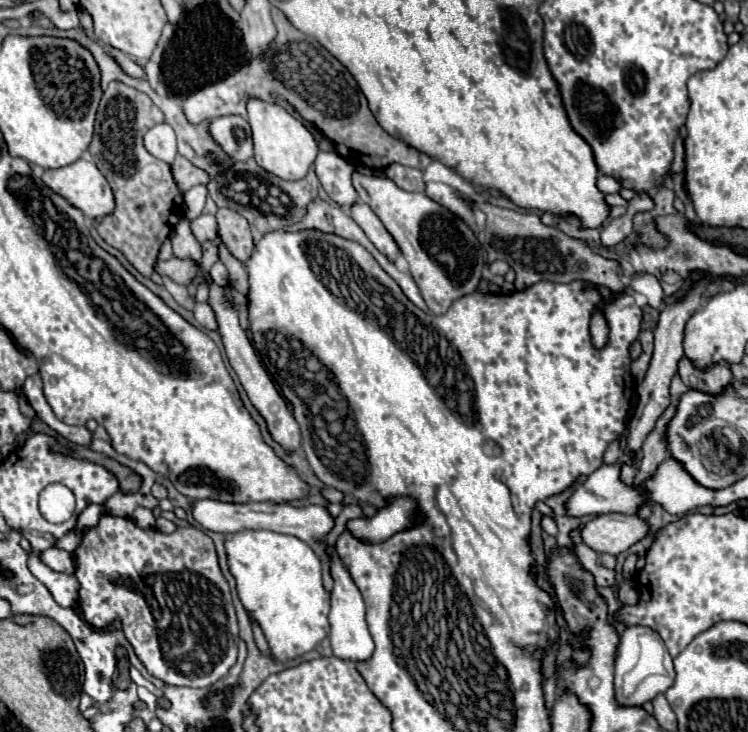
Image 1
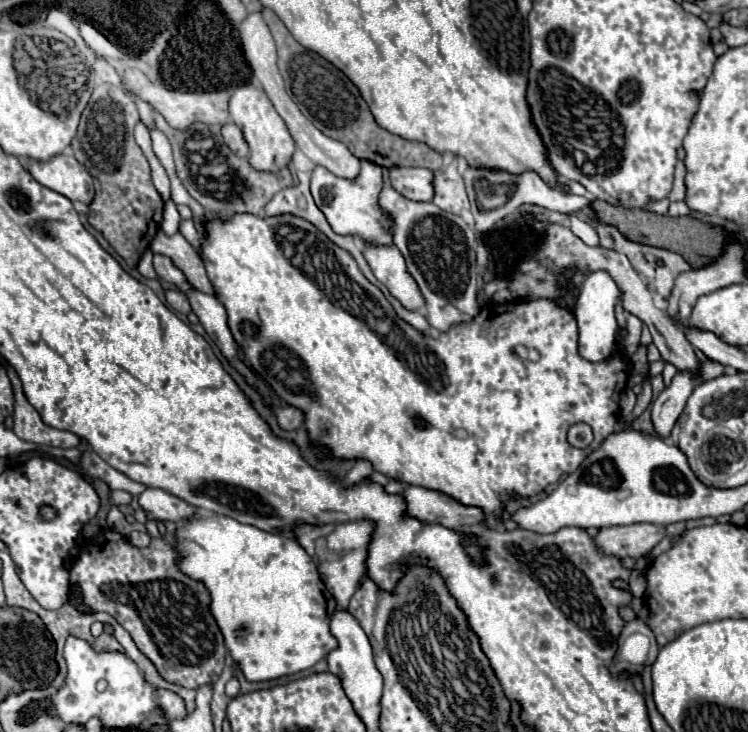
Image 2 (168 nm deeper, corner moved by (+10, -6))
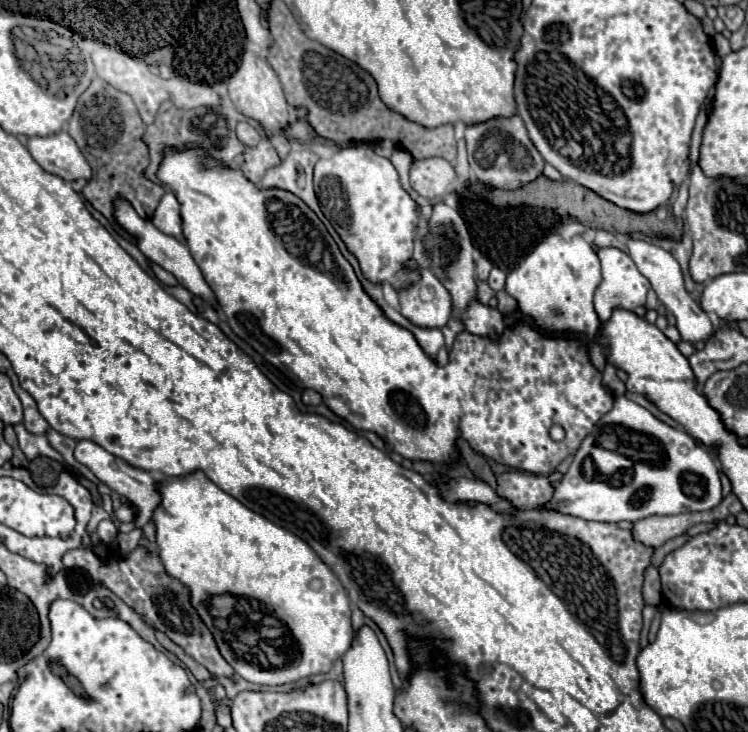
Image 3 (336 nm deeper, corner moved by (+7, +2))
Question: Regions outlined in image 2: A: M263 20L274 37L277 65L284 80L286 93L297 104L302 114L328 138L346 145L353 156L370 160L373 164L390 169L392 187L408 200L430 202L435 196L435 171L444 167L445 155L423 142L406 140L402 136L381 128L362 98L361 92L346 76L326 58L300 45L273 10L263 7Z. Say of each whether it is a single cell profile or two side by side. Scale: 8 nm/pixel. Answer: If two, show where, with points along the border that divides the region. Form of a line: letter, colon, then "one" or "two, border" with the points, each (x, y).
A: two, border (389, 168), (393, 166), (419, 166), (427, 167), (434, 171)

